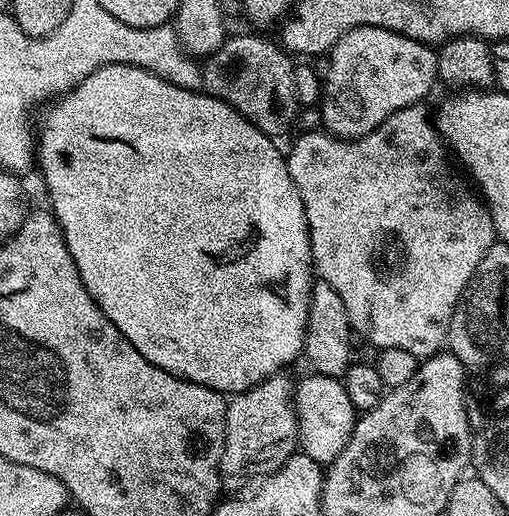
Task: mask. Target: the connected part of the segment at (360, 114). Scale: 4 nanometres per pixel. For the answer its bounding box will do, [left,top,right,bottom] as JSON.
[318,26,438,140]

